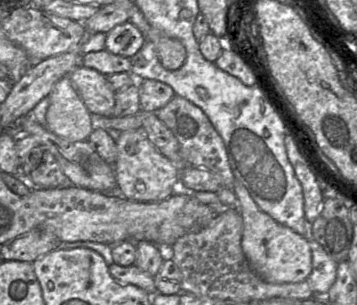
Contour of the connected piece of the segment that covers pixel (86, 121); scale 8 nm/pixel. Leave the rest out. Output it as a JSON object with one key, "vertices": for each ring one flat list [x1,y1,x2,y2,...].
{"vertices":[[68,76,54,84,48,100,45,127,71,142,87,140,94,129,91,113]]}

